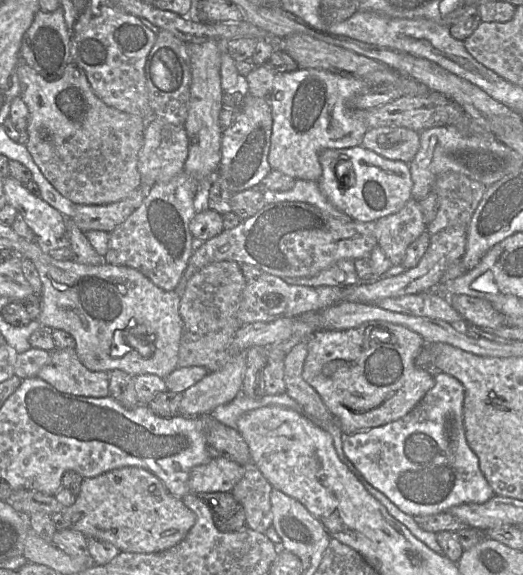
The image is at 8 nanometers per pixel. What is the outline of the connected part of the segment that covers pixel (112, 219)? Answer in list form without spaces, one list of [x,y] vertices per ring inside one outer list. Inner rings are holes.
[[[141,183],[128,197],[111,204],[73,204],[71,219],[84,233],[92,230],[110,233],[141,205],[151,187]]]

